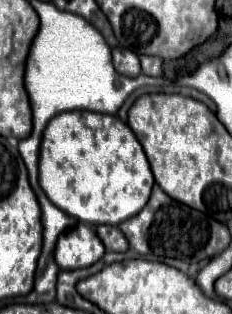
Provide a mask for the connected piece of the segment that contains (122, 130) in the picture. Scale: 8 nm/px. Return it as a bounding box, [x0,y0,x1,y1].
[39,111,155,225]

